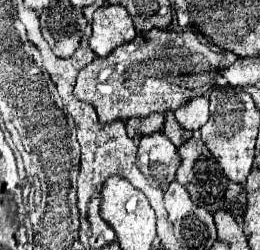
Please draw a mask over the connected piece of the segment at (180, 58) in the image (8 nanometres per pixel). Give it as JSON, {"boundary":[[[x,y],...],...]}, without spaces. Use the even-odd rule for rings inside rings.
{"boundary":[[[152,29],[150,33],[140,33],[134,37],[134,41],[124,43],[116,47],[108,57],[104,59],[94,59],[90,65],[86,65],[78,73],[78,81],[74,85],[74,97],[88,101],[102,123],[112,123],[112,121],[128,121],[132,117],[148,117],[150,113],[168,113],[176,111],[184,101],[190,101],[192,97],[200,97],[208,91],[208,87],[190,87],[184,83],[184,79],[216,79],[220,75],[224,53],[214,53],[210,51],[204,43],[198,41],[196,33],[192,31],[162,31],[162,29]]]}

